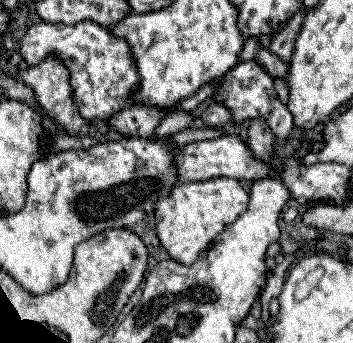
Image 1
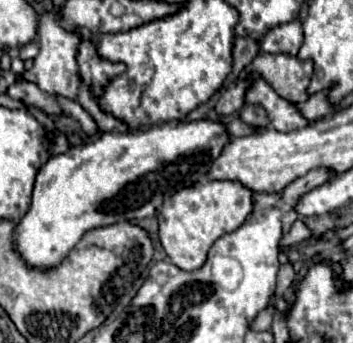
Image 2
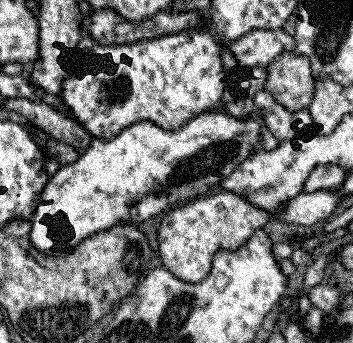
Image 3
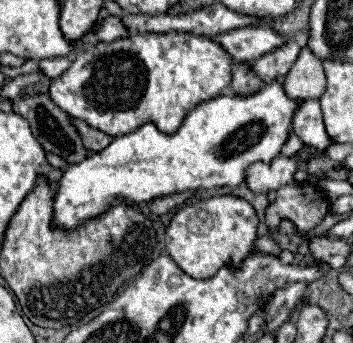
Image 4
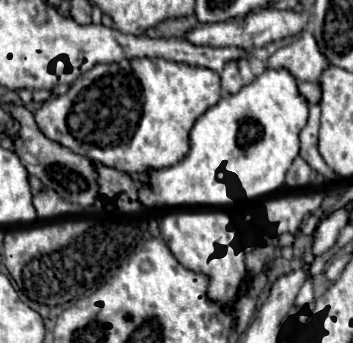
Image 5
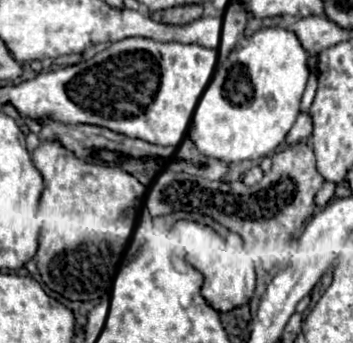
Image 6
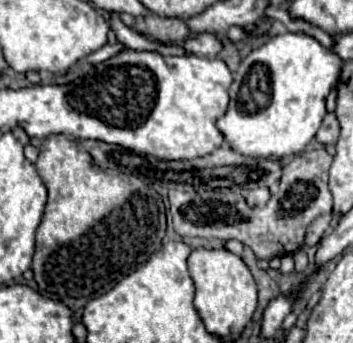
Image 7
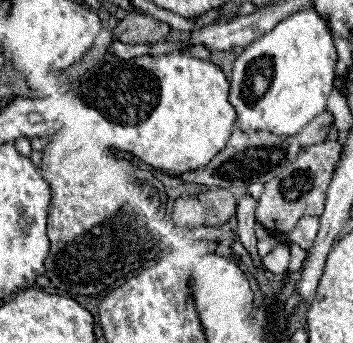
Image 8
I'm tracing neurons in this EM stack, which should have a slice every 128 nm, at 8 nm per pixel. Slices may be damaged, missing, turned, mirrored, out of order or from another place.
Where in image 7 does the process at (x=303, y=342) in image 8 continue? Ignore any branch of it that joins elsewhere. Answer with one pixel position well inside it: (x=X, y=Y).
(x=295, y=337)

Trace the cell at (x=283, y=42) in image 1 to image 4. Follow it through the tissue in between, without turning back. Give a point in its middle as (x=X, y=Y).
(x=244, y=45)

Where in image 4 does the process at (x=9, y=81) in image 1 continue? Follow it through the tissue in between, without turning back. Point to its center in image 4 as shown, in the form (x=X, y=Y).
(x=97, y=141)

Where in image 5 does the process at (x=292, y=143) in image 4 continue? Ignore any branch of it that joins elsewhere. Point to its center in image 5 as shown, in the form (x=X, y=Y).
(x=301, y=173)

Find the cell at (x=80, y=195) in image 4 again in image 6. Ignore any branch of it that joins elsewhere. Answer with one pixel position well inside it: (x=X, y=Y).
(x=256, y=99)

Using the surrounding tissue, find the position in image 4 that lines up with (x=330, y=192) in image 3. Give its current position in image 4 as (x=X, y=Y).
(x=335, y=188)

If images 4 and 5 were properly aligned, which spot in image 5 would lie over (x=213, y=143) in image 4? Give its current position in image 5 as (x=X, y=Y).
(x=207, y=161)

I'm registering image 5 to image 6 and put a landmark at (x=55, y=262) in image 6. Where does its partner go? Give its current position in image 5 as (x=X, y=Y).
(x=30, y=257)

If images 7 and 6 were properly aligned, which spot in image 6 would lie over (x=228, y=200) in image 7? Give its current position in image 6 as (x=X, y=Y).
(x=213, y=188)

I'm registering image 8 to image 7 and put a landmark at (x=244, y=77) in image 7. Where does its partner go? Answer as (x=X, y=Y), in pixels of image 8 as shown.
(x=239, y=72)

